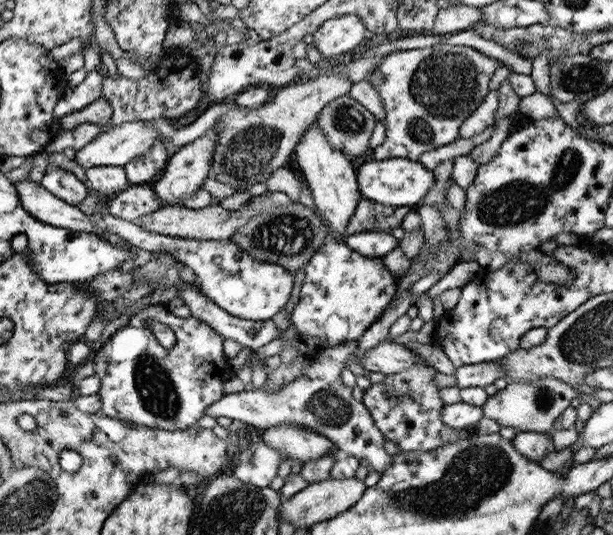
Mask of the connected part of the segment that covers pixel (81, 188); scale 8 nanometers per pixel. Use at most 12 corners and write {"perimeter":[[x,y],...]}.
{"perimeter":[[48,164],[39,184],[73,206],[87,196],[71,172]]}

